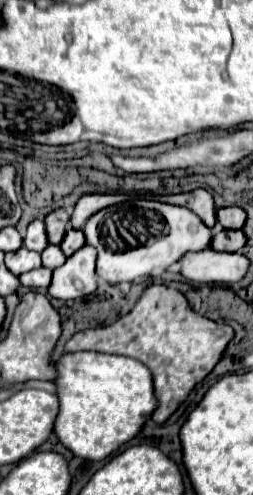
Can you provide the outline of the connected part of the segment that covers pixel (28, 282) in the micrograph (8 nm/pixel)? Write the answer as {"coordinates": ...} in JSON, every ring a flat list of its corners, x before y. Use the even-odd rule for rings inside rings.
{"coordinates":[[41,267,41,269,35,269,35,271,23,273,23,277,19,275,19,279,29,289,47,289,47,285,51,285,51,273,53,273,51,269]]}

